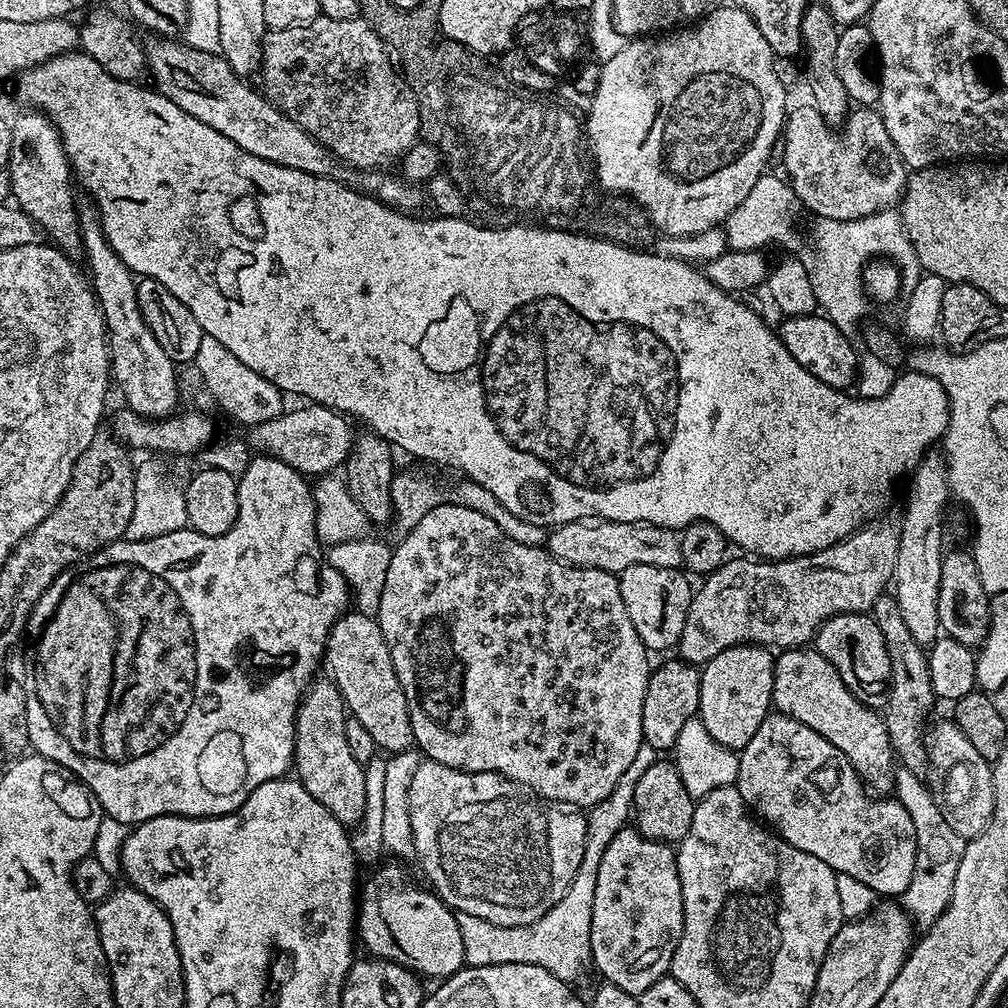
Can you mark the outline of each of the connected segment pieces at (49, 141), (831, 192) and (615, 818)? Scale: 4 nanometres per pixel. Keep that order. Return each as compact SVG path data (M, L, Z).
M24 110L11 125L12 141L6 171L12 183L11 199L15 207L22 209L65 256L79 257L84 247L80 237L78 202L72 198L74 173L56 127L51 118L35 110Z
M804 102L801 108L795 108L787 113L784 121L782 172L788 183L792 185L792 193L796 195L797 201L801 205L805 204L813 212L813 217L821 220L853 220L866 218L884 208L899 205L910 169L898 154L890 134L886 134L886 126L882 122L879 111L868 106L853 107L848 113L848 119L837 130L824 121L822 114L818 114L818 110L812 107L811 103Z
M646 743L641 744L638 754L630 761L630 766L626 766L626 771L622 773L622 778L618 778L618 786L614 786L614 790L610 790L610 794L606 794L606 798L602 798L602 802L598 802L593 808L587 809L588 841L586 842L584 857L582 858L582 866L578 866L578 874L574 874L574 882L570 886L570 890L566 890L564 897L550 910L546 910L546 914L542 914L542 918L522 926L498 926L494 922L486 922L486 918L474 918L474 914L456 912L458 930L462 930L464 963L467 967L502 966L503 964L542 966L542 970L550 970L550 974L554 974L554 978L569 982L575 982L583 974L584 967L589 967L592 959L592 951L590 950L590 922L592 921L594 886L596 885L596 875L598 874L598 862L602 862L602 854L606 850L610 838L614 838L614 834L618 834L618 830L622 830L629 823L630 817L633 815L634 786L638 786L638 778L642 778L643 772L657 758L658 753L656 749L651 748Z

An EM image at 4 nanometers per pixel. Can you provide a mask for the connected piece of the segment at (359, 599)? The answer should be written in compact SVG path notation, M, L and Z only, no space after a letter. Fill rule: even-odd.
M321 475L315 481L312 497L316 503L316 536L321 545L338 544L327 551L326 559L342 573L349 584L349 591L357 611L367 616L376 616L381 606L382 587L386 584L386 573L390 566L392 548L384 544L368 544L366 542L347 542L356 540L369 527L370 521L365 518L364 511L350 498L348 487L343 479L335 475Z

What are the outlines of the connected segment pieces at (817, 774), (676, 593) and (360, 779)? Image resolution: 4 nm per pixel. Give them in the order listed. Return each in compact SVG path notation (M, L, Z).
M770 714L762 726L758 726L758 734L750 738L739 758L740 769L735 787L740 789L749 809L787 844L806 850L806 854L814 854L814 858L822 858L822 862L836 872L850 874L850 878L862 882L877 897L900 898L908 891L910 878L914 878L916 831L907 803L869 795L864 781L854 766L850 766L846 754L826 742L822 734L810 730L810 726L802 726L802 722L789 716Z
M626 566L626 570L619 572L618 579L626 614L630 614L630 622L634 622L634 630L638 630L644 647L652 654L675 649L682 638L694 595L693 585L688 585L689 577L680 568Z
M317 679L304 693L300 707L296 709L296 733L294 734L294 776L300 785L334 818L345 826L356 824L368 808L368 788L364 785L365 769L357 765L350 754L350 742L346 742L344 722L346 709L342 694L331 679Z

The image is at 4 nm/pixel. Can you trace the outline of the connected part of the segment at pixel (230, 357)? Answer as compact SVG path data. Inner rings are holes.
M206 335L202 338L194 361L195 368L205 390L212 395L217 406L240 424L255 426L268 419L274 419L285 411L285 393L275 388L264 376L254 374L250 366L238 362L238 358L234 358L234 354L230 354L230 350L226 350L226 346L222 346L222 342L217 342L214 338Z

